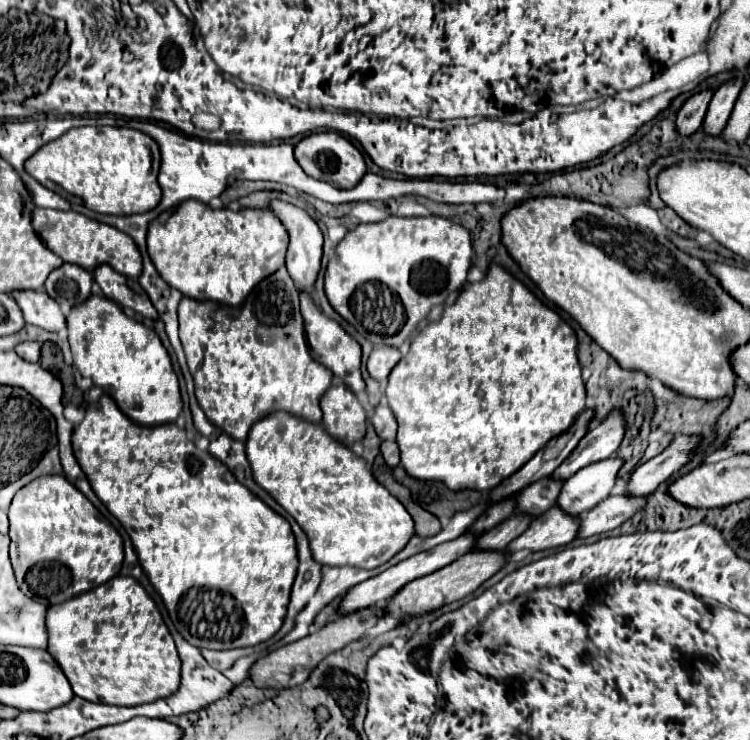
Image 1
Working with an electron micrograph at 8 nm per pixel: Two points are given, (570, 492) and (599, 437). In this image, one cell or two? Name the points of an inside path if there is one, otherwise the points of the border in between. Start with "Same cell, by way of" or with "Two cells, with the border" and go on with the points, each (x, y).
Two cells, with the border (563, 483), (582, 468), (600, 462), (600, 460), (613, 457)

